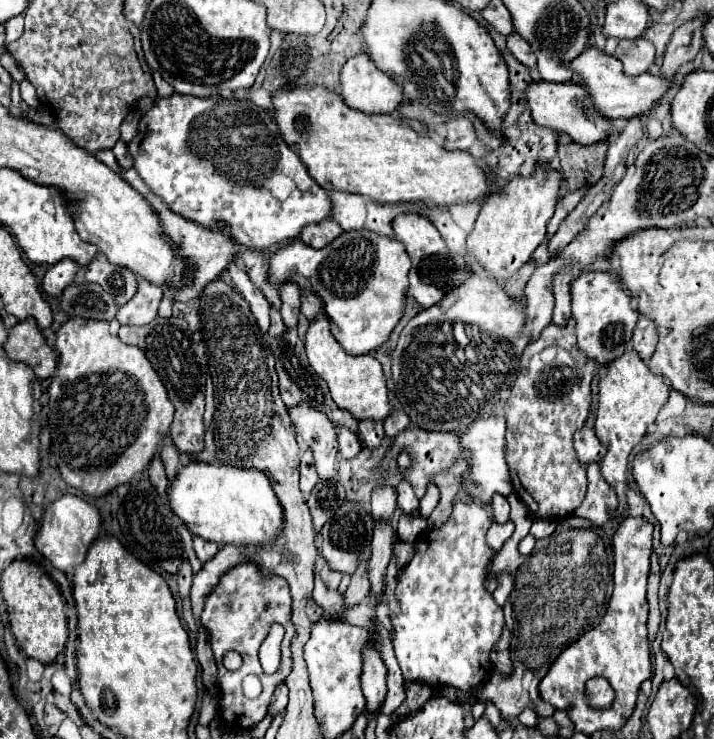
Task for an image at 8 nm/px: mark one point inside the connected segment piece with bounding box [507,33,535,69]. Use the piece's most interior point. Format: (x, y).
(515, 44)

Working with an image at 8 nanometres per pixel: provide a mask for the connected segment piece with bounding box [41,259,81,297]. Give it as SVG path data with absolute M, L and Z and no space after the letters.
M63 259L63 261L59 261L59 265L49 267L49 271L45 273L45 277L41 281L43 291L47 295L51 295L51 297L59 297L63 293L63 289L73 283L73 277L77 275L79 269L81 267L75 261L71 261L71 259L69 261Z

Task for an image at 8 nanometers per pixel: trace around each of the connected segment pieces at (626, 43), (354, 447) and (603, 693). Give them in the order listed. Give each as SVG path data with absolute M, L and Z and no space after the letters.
M621 39L615 51L615 57L625 65L625 73L645 73L649 71L651 63L655 61L655 47L651 41L639 39Z
M341 427L339 429L339 455L345 459L353 459L361 451L361 445L353 431Z
M593 679L587 685L589 685L587 687L587 697L589 697L589 701L593 705L601 705L601 707L611 705L611 701L613 701L613 689L611 689L611 685L607 685L607 681Z

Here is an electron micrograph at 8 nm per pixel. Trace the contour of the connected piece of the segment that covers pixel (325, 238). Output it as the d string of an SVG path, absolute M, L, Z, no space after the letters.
M327 219L327 221L321 221L319 225L313 225L313 223L305 225L301 231L301 241L315 249L321 249L329 245L333 239L337 239L341 233L343 233L341 225L335 223L333 219Z

